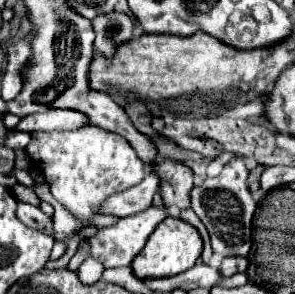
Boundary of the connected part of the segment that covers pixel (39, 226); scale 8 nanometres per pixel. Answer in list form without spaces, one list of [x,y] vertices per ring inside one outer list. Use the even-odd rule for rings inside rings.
[[[18,202],[16,214],[26,226],[36,228],[36,230],[46,232],[46,234],[52,234],[52,218],[48,218],[40,208],[36,208],[32,204],[26,204],[26,202]]]

